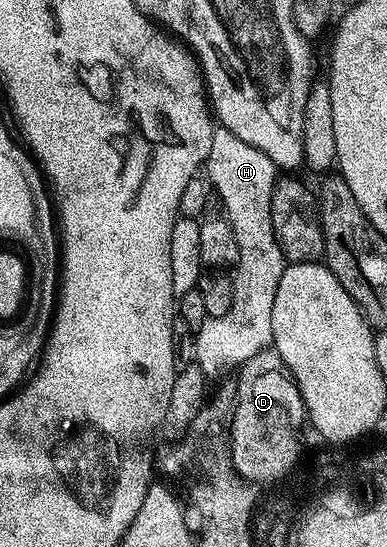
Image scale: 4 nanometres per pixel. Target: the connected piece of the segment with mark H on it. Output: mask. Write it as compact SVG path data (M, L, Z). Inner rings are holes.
M217 126L213 129L211 150L206 158L204 171L211 185L212 191L221 199L223 215L229 220L231 230L234 231L235 241L238 242L239 260L232 273L235 286L235 298L222 316L209 316L203 326L195 329L193 337L193 354L195 362L202 368L206 378L213 378L224 368L236 369L255 358L260 352L266 351L272 345L273 331L271 330L271 310L275 310L275 290L279 290L279 278L283 278L283 270L287 266L285 256L279 250L279 242L275 238L275 230L271 226L271 190L279 178L276 164L263 154L263 150L255 150L255 146L247 146L243 138L235 138L231 130Z

